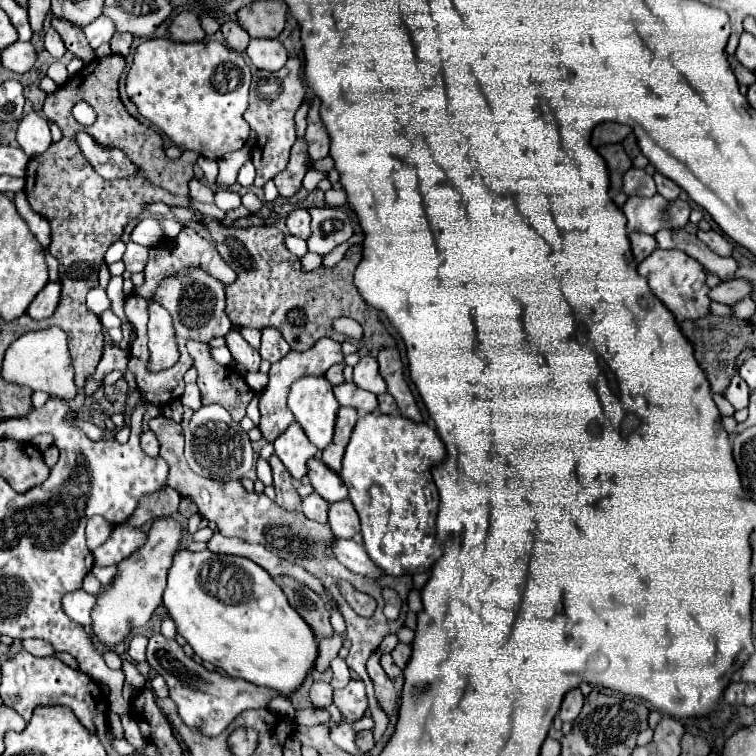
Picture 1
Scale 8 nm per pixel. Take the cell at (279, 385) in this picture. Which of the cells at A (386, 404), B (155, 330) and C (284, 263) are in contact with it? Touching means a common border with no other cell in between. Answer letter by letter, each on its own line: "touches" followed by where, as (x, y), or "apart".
A: apart
B: apart
C: touches (316, 343)

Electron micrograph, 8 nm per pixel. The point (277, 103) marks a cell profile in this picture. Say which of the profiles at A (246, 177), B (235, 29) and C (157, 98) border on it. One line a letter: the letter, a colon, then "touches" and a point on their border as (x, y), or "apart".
A: touches (255, 171)
B: apart
C: touches (248, 101)

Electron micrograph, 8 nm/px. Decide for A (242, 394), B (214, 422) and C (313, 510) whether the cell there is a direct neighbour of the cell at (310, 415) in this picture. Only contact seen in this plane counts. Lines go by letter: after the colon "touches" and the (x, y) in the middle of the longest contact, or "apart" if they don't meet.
A: apart
B: apart
C: apart

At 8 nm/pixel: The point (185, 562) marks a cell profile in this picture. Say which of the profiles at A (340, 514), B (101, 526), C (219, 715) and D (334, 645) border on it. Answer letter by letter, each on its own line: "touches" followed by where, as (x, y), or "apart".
A: apart
B: apart
C: touches (256, 684)
D: touches (316, 655)

